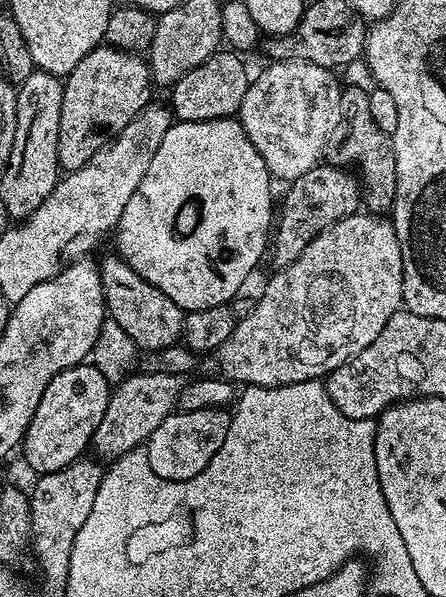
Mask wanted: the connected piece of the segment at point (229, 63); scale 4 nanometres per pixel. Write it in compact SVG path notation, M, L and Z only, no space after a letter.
M219 50L200 62L196 70L188 70L188 74L169 89L168 107L173 119L178 122L204 122L237 117L252 79L251 73L246 73L246 64L242 60L245 59L233 50Z

